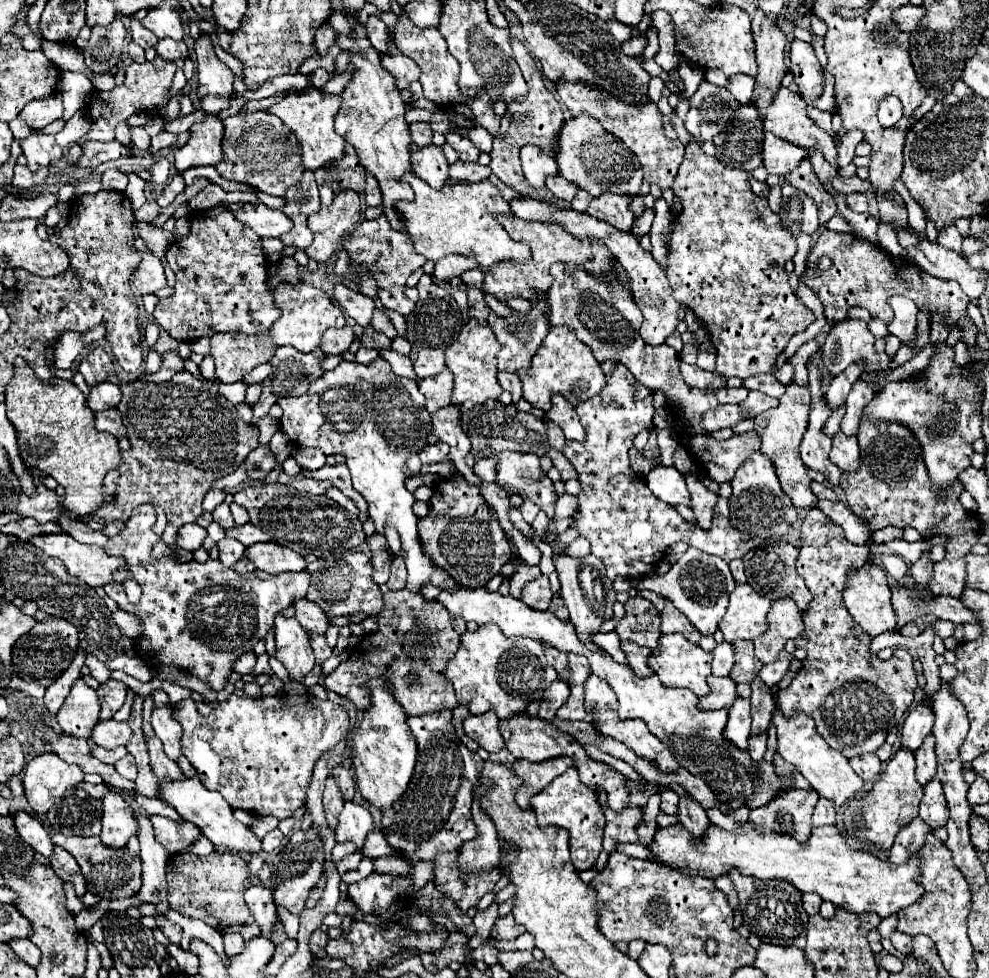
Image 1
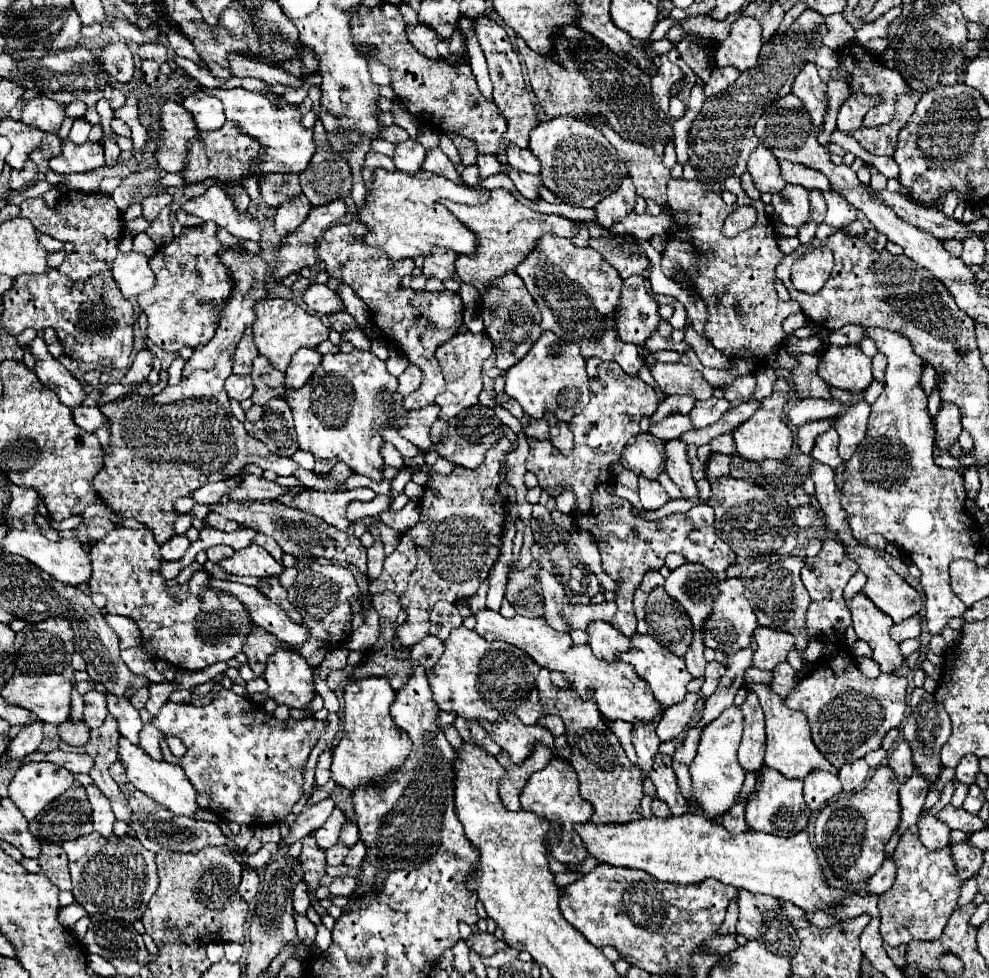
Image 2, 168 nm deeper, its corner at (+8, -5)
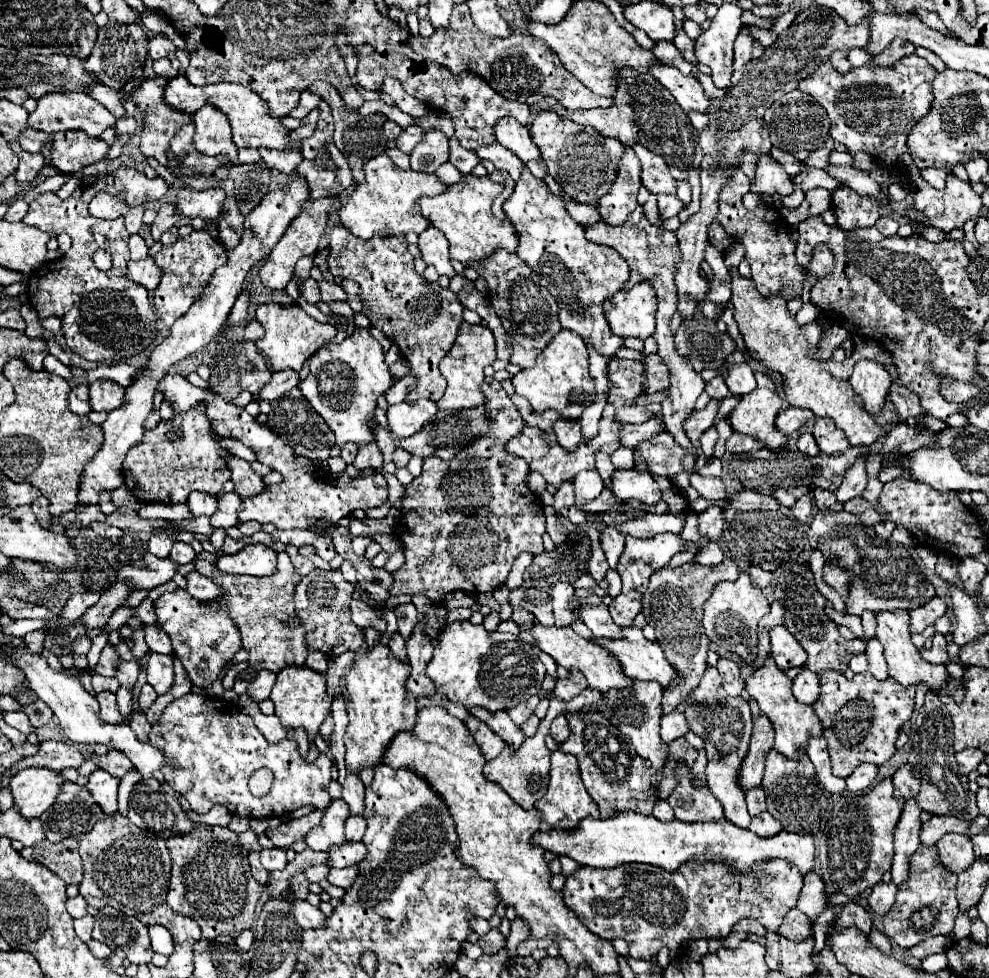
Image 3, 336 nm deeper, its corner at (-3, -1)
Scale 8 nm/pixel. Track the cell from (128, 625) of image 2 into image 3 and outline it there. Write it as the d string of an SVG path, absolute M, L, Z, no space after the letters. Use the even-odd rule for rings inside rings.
M152 654L148 662L148 684L156 690L156 694L166 694L174 682L174 656Z

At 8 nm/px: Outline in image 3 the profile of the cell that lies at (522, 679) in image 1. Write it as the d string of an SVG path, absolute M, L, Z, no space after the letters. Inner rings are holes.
M458 620L440 630L426 674L436 684L436 692L448 700L460 702L466 708L484 706L490 712L498 712L520 704L524 698L538 696L546 668L518 636L486 632L484 626Z

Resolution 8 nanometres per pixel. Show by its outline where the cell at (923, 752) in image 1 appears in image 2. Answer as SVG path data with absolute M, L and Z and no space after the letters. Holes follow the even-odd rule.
M917 770L909 778L909 782L905 782L901 786L901 790L899 790L899 798L901 798L899 830L901 832L905 832L911 824L917 822L917 816L925 804L925 798L927 798L927 790L929 790L929 784L925 782L925 778L921 778L921 774L917 774Z

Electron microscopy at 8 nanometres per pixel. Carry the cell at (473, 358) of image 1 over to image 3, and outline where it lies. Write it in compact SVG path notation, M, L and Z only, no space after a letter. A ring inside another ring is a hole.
M468 322L460 324L458 336L450 348L450 352L440 362L440 372L446 378L448 386L444 396L436 402L438 410L462 410L462 408L476 408L484 402L484 396L480 392L480 384L484 380L484 368L496 360L496 346L494 336L490 328L478 324L472 326Z

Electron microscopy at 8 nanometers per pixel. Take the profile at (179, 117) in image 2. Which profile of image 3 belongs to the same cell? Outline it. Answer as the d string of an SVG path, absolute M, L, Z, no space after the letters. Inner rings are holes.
M156 76L156 78L146 78L140 86L136 86L136 88L126 96L126 100L132 100L132 102L140 108L140 112L144 114L144 128L142 128L142 134L140 134L140 152L142 152L142 156L146 156L146 158L156 158L160 164L166 164L166 162L168 162L166 150L170 148L170 140L172 140L172 136L176 134L176 130L192 120L188 114L182 114L182 112L178 112L178 110L172 110L172 108L164 102L162 94L164 94L166 84L168 84L168 80L166 80L166 78L160 78L160 76Z

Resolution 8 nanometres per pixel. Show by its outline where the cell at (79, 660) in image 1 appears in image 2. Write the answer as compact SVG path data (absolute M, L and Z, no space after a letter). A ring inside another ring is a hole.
M37 718L25 726L21 726L19 734L11 740L11 746L7 748L7 758L23 758L31 752L37 750L37 746L41 744L41 736L43 736L43 722Z

